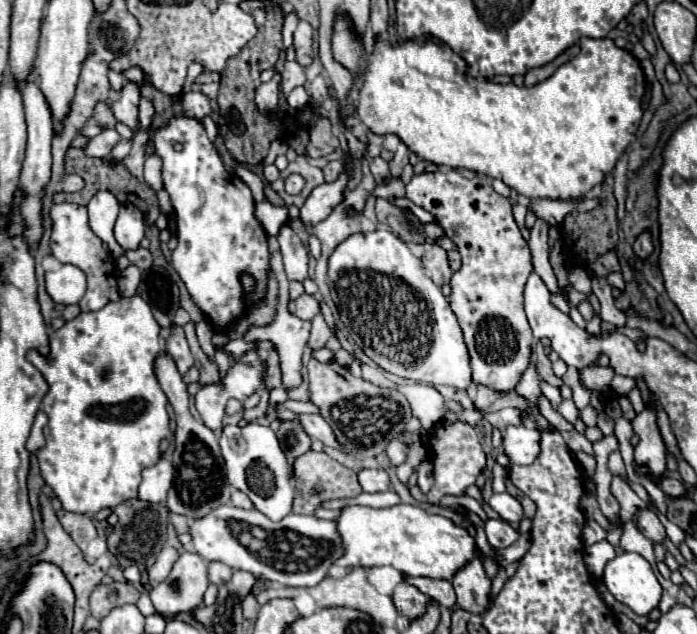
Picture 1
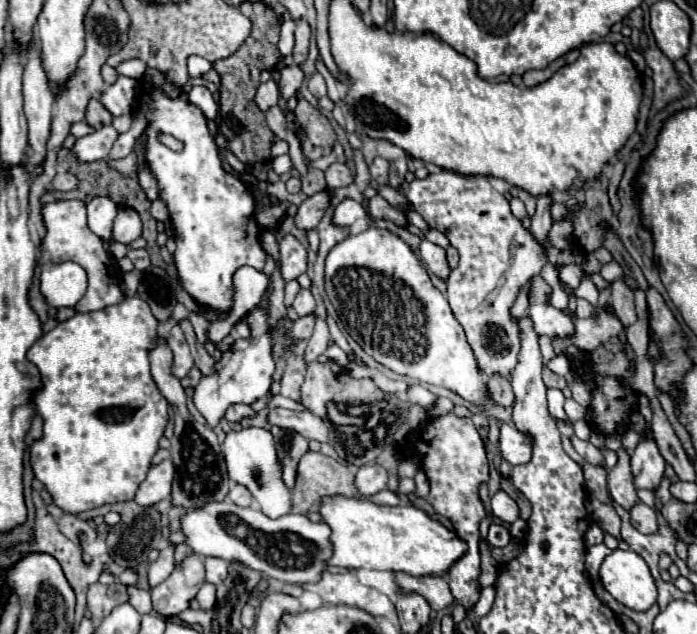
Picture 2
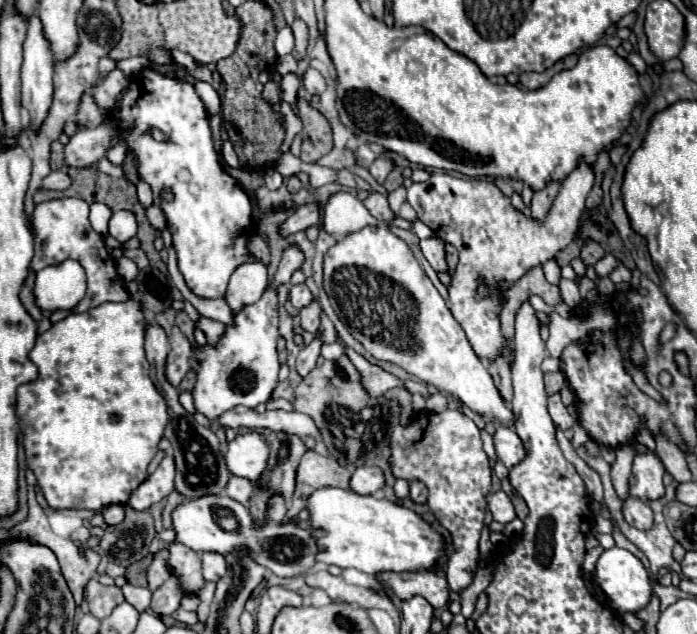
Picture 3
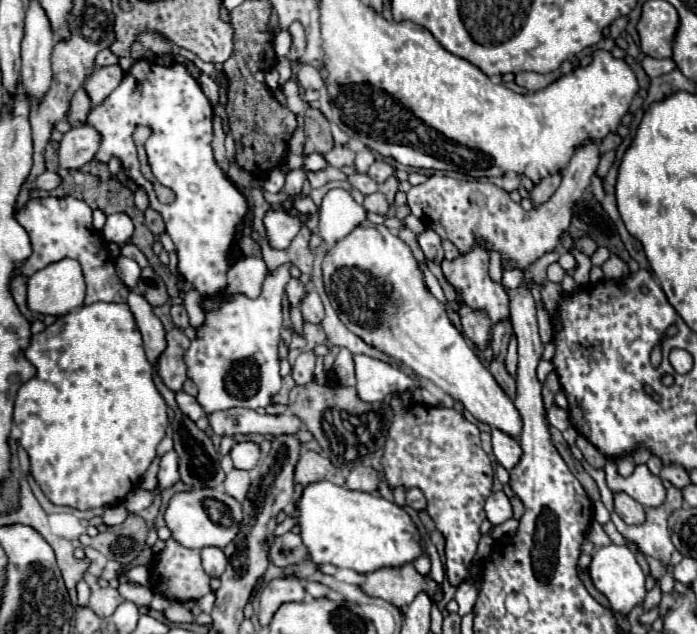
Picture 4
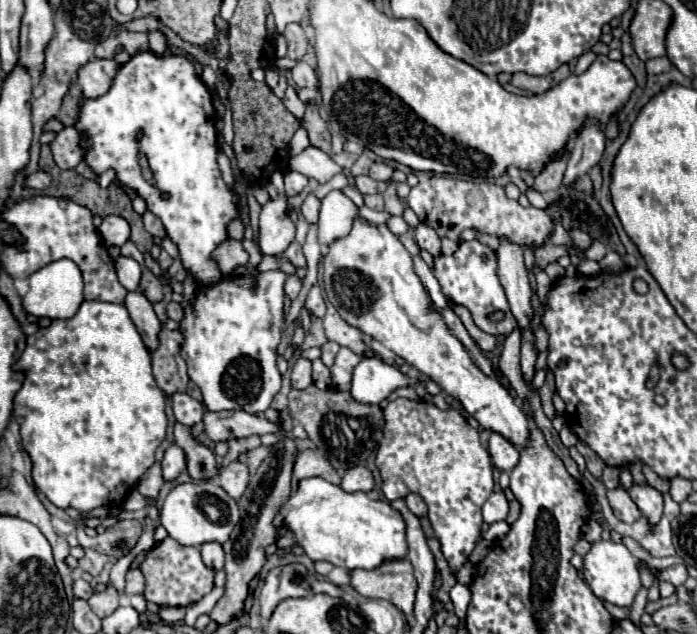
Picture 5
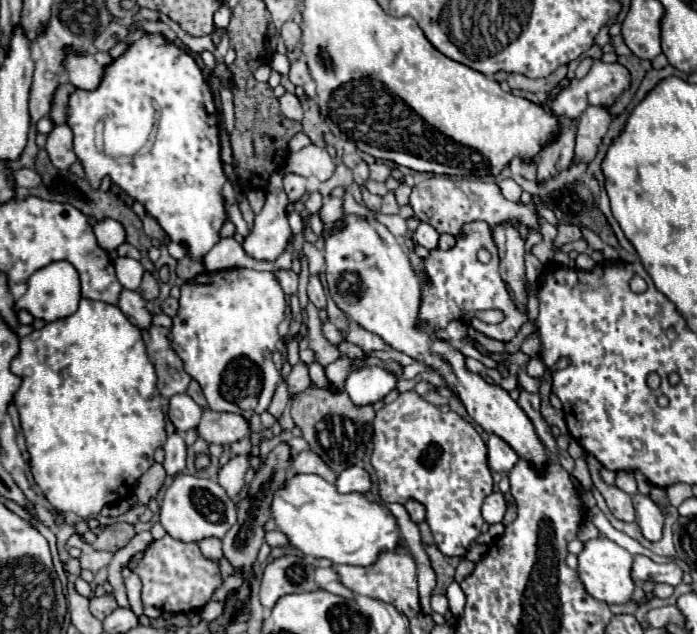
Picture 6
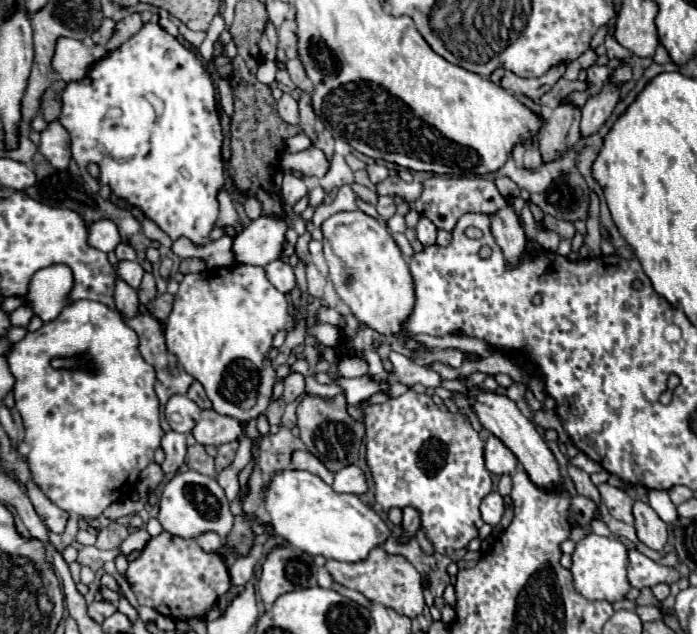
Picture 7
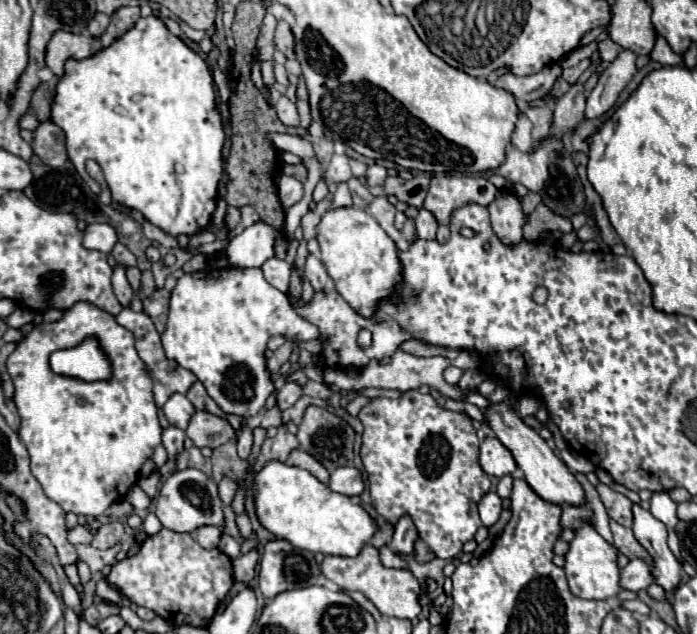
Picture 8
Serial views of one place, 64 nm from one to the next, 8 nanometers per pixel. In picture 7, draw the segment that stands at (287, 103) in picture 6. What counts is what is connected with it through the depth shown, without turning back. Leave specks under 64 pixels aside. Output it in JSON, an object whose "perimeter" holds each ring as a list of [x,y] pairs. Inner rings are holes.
{"perimeter":[[[282,94],[278,100],[278,114],[288,124],[298,124],[298,104],[290,94]]]}

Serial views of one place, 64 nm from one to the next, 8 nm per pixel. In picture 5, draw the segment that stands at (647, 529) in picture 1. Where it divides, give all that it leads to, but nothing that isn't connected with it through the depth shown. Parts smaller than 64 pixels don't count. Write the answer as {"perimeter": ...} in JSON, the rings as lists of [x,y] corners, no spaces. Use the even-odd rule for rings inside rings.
{"perimeter":[[[614,488],[614,490],[606,490],[606,496],[608,496],[608,502],[614,510],[614,516],[622,522],[634,522],[640,518],[640,512],[636,508],[636,504],[632,502],[632,498],[628,496],[626,490],[622,488]]]}

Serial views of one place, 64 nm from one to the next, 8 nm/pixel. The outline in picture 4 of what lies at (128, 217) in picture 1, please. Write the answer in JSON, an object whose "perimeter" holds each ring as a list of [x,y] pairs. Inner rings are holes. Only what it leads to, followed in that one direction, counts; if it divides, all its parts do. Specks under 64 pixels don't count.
{"perimeter":[[[110,214],[102,228],[106,242],[114,242],[114,244],[124,244],[126,240],[130,240],[132,232],[134,232],[132,220],[126,214]]]}

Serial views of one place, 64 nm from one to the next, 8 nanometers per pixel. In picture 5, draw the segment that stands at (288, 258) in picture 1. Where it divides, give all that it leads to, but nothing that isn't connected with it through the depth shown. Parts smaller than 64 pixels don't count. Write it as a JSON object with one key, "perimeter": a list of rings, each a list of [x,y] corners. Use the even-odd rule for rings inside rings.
{"perimeter":[[[260,272],[254,276],[224,276],[216,284],[198,284],[190,304],[184,302],[180,332],[184,344],[180,354],[188,364],[188,376],[204,396],[208,410],[244,410],[248,414],[264,412],[280,390],[280,372],[276,368],[276,346],[280,344],[280,326],[284,322],[284,272]]]}

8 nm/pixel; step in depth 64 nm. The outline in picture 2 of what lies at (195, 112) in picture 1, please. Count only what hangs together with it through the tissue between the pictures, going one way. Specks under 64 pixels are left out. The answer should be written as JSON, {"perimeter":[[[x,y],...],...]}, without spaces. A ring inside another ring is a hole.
{"perimeter":[[[192,86],[192,90],[188,94],[190,94],[190,102],[196,104],[204,112],[206,118],[210,118],[210,120],[216,118],[218,102],[216,102],[214,94],[206,86]]]}

